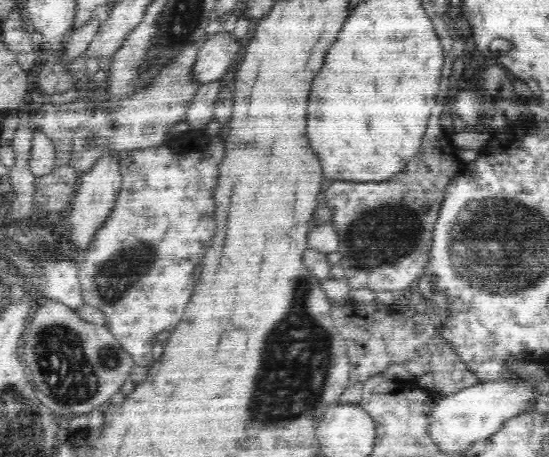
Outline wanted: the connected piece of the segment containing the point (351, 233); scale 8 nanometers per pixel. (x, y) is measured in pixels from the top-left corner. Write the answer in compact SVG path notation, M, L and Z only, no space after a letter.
M437 111L431 115L423 145L420 145L417 155L392 179L380 182L335 181L322 193L319 203L333 209L332 223L340 241L337 251L342 255L339 262L351 288L367 288L376 292L406 290L426 271L434 225L444 200L444 191L464 166L455 157L456 145L451 135L443 131L439 117L441 114Z

